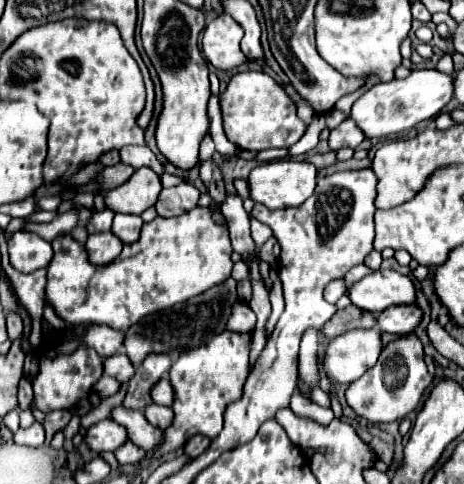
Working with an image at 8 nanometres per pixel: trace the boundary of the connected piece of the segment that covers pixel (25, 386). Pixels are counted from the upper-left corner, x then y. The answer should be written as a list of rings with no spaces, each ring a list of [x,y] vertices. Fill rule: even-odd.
[[[23,377],[23,379],[19,381],[19,407],[25,411],[25,409],[29,409],[31,401],[33,401],[33,389],[31,389],[31,381],[29,381],[27,377]]]

